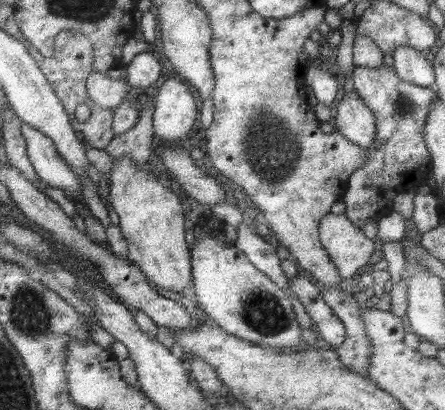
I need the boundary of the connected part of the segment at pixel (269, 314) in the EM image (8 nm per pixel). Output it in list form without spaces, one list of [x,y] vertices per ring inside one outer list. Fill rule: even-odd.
[[[204,236],[195,238],[190,248],[192,289],[197,307],[207,315],[210,324],[262,348],[300,348],[304,345],[288,294],[254,268],[236,245]]]

